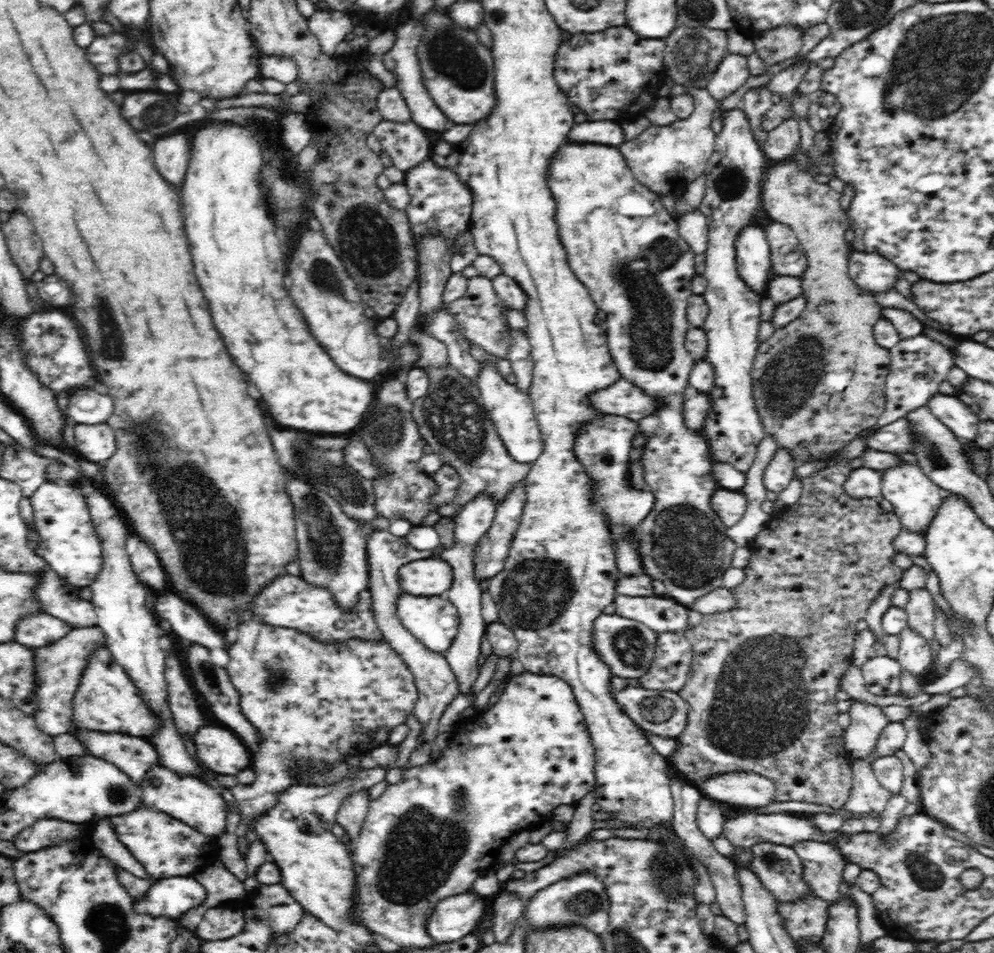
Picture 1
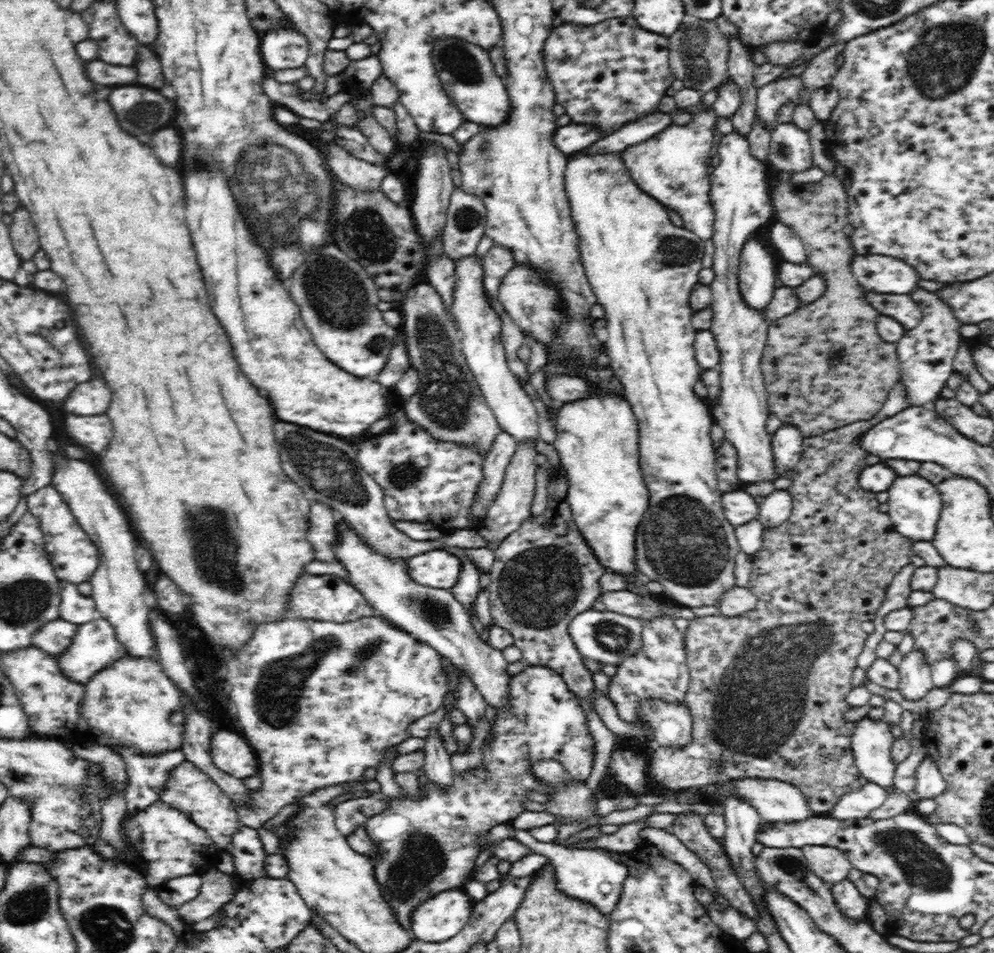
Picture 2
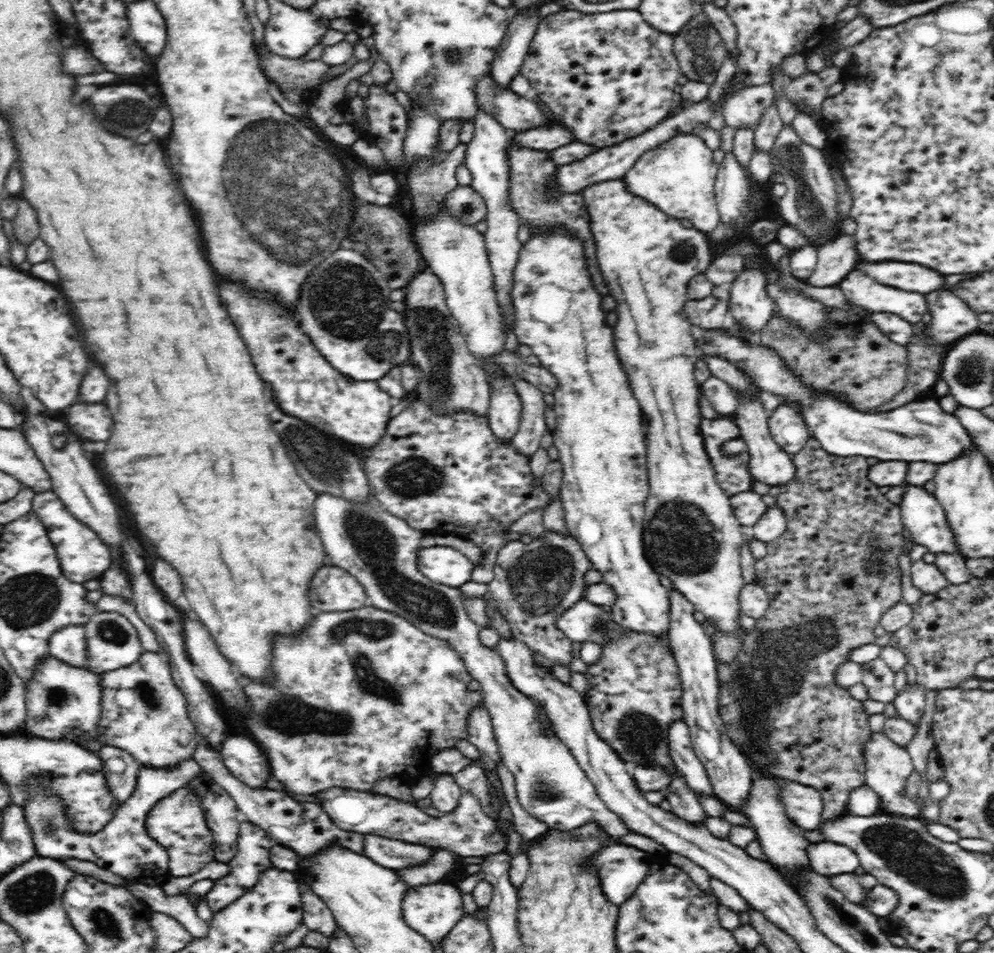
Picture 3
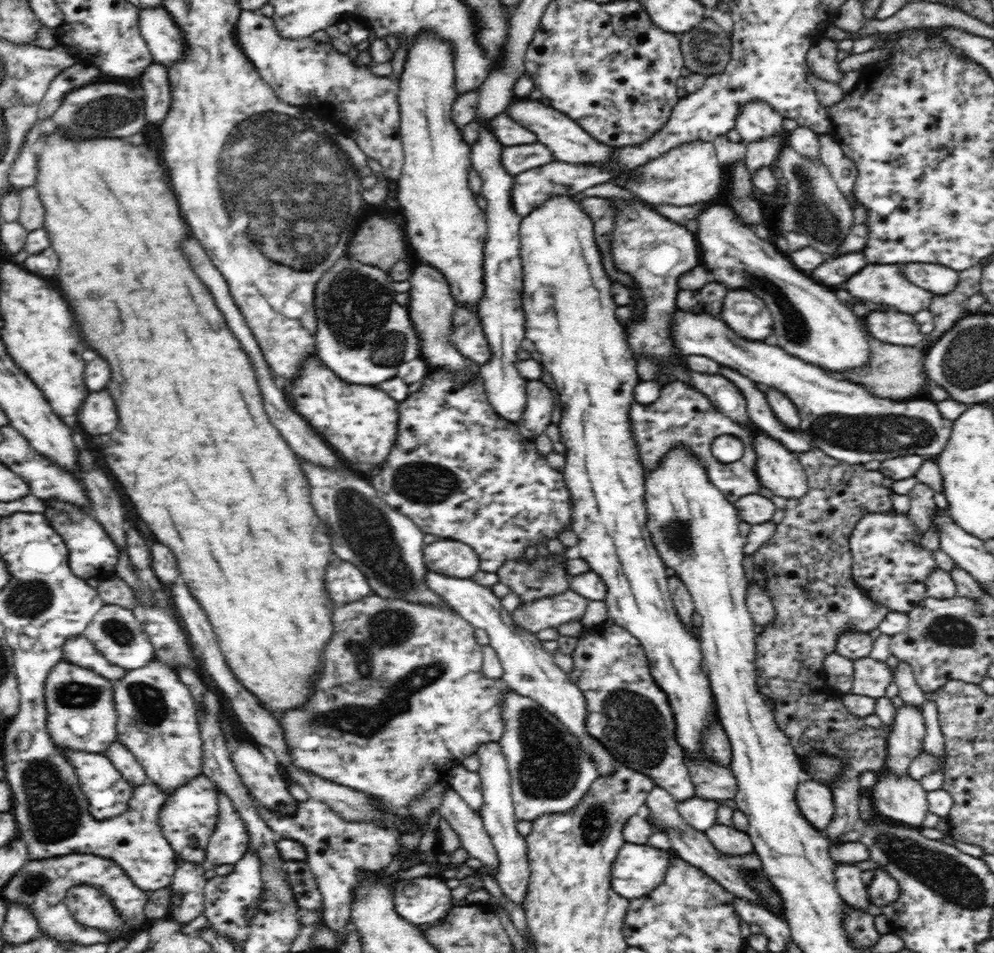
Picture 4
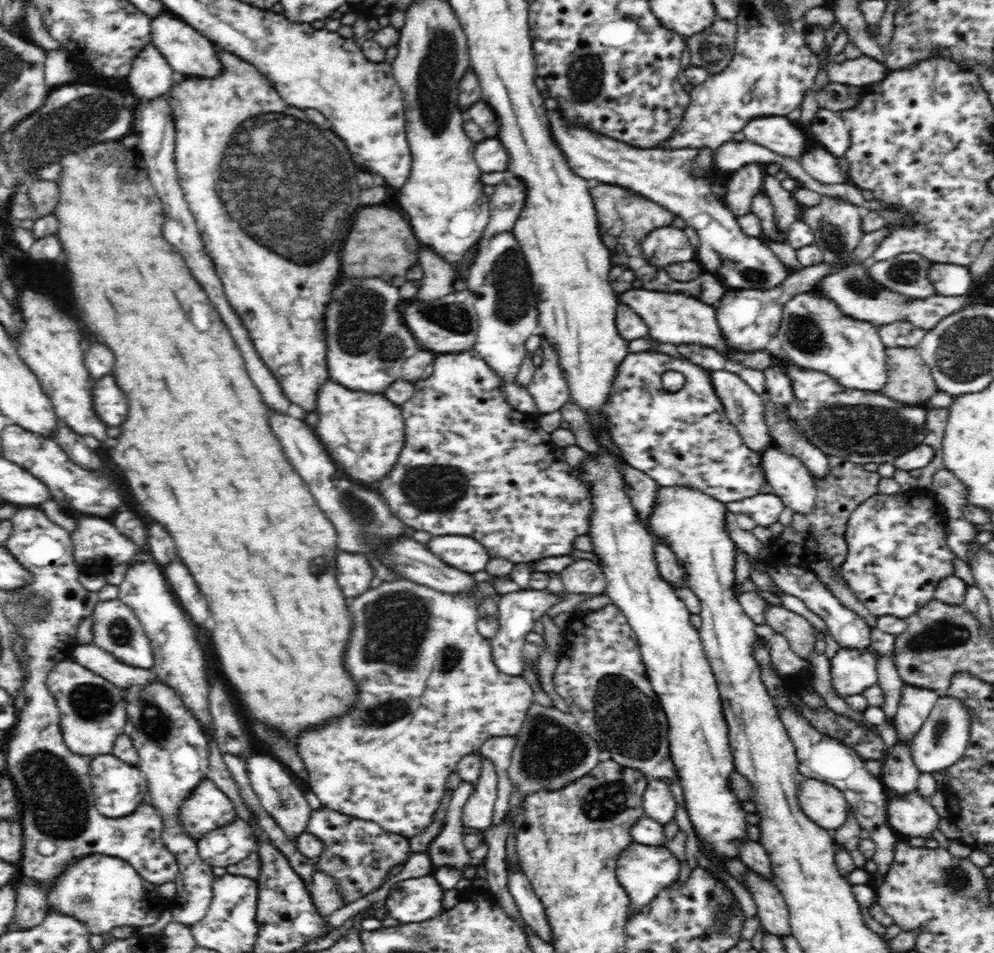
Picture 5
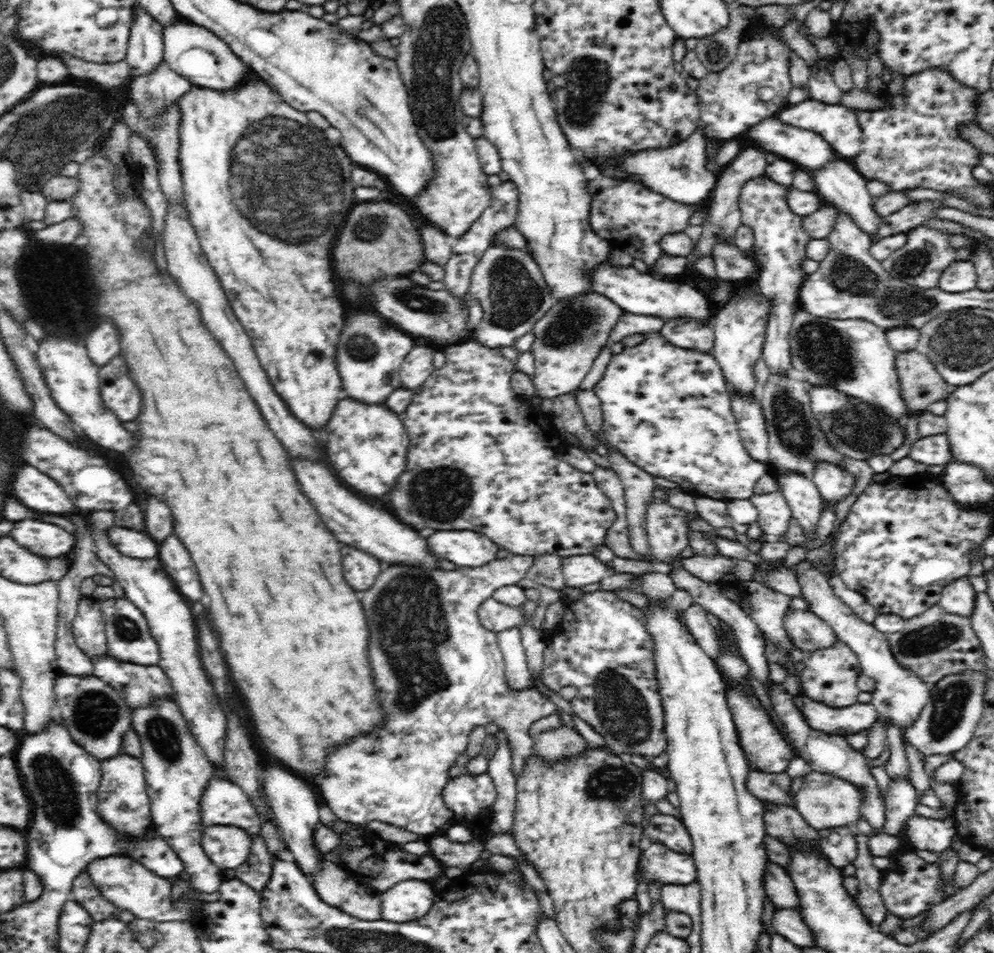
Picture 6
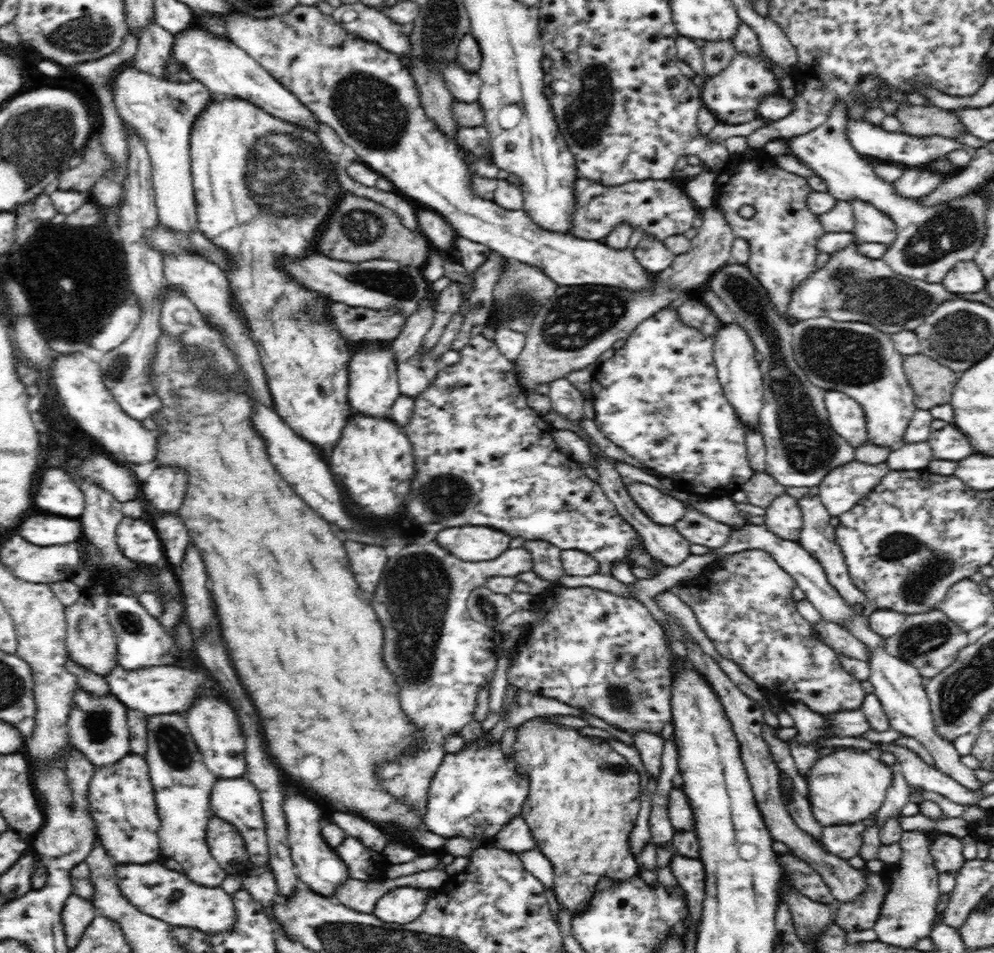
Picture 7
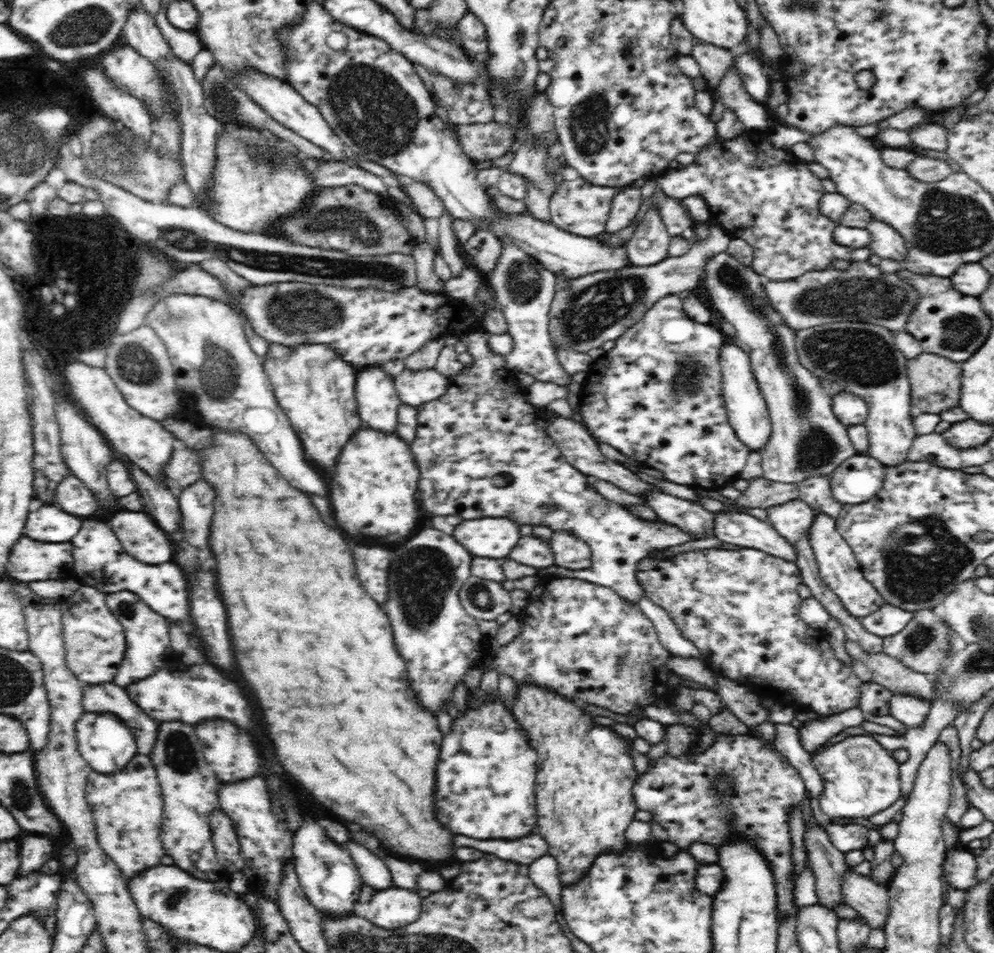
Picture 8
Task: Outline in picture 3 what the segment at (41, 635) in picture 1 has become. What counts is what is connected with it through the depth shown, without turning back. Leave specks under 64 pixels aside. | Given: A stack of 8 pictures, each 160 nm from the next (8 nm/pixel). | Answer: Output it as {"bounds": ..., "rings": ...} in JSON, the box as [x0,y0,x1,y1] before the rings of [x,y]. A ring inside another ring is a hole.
{"bounds":[49,625,87,667],"rings":[[[72,625],[58,629],[49,638],[49,654],[75,667],[87,663],[87,640],[83,626]]]}

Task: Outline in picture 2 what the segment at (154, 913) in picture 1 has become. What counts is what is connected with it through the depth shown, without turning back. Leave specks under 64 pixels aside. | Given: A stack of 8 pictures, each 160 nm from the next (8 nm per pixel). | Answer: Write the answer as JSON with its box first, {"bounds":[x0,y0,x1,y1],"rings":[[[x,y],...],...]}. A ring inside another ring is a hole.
{"bounds":[158,875,202,908],"rings":[[[186,875],[158,885],[159,899],[170,908],[177,908],[194,900],[200,894],[202,879],[196,875]]]}

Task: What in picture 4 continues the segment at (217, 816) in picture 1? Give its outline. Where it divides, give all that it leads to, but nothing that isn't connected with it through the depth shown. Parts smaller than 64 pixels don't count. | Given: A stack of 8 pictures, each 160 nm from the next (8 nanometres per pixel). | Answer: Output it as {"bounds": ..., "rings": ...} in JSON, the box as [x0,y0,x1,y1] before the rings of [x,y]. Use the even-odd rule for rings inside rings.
{"bounds":[206,790,249,866],"rings":[[[221,790],[218,793],[217,828],[206,846],[207,866],[234,864],[249,849],[249,835],[245,823],[231,803],[230,797]]]}

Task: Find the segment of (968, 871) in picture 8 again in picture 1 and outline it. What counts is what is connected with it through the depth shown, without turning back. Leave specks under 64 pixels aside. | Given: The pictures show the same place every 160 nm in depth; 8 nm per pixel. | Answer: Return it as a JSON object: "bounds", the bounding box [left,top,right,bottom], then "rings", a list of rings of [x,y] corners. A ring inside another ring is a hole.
{"bounds":[844,701,889,764],"rings":[[[857,701],[850,706],[848,715],[851,724],[844,734],[846,750],[852,758],[874,764],[876,759],[873,752],[876,751],[876,742],[889,724],[883,708]]]}

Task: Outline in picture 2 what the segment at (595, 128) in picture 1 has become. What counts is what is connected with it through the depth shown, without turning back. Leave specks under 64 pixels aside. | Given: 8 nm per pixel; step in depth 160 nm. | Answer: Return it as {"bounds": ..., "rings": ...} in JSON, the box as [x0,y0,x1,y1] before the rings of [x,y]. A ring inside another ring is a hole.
{"bounds":[552,122,604,155],"rings":[[[570,122],[568,125],[557,127],[554,130],[552,142],[558,150],[568,155],[584,150],[604,137],[604,133],[600,133],[598,129]]]}

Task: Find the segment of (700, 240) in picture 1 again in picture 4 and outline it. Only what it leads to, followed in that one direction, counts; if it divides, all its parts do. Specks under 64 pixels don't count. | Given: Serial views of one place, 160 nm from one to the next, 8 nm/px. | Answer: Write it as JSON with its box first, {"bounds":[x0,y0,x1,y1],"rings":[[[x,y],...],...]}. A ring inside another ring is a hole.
{"bounds":[613,142,726,206],"rings":[[[689,142],[669,150],[661,157],[653,158],[636,167],[629,178],[630,181],[613,181],[616,186],[630,190],[650,204],[672,204],[672,206],[700,206],[720,201],[722,176],[726,169],[718,160],[715,146],[712,142]]]}

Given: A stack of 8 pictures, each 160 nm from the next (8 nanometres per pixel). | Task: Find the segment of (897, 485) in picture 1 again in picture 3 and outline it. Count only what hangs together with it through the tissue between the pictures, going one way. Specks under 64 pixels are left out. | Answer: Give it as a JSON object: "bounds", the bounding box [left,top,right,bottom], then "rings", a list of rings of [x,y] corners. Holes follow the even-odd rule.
{"bounds":[899,483,961,555],"rings":[[[910,483],[904,485],[904,496],[899,504],[900,516],[913,540],[934,554],[961,555],[955,546],[952,529],[940,502],[923,486]]]}

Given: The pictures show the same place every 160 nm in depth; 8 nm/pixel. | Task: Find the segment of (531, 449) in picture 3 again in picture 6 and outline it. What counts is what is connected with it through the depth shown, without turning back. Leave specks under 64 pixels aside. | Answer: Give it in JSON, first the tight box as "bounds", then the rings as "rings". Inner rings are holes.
{"bounds":[533,292,625,400],"rings":[[[592,292],[574,300],[560,300],[534,324],[534,354],[536,367],[533,384],[535,396],[553,400],[562,394],[574,393],[590,372],[595,359],[606,348],[617,320],[625,313],[615,302]]]}

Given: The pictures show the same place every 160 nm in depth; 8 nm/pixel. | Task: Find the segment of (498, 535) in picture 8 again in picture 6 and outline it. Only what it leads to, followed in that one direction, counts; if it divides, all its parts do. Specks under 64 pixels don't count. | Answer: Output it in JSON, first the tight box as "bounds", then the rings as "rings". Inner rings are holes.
{"bounds":[428,530,500,568],"rings":[[[474,530],[434,532],[428,538],[428,546],[439,558],[472,568],[492,562],[500,549],[485,534]]]}

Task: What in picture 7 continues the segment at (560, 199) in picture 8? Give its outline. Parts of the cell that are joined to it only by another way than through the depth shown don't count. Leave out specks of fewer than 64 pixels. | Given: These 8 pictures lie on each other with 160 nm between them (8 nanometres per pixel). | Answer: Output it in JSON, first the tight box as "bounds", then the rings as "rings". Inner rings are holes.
{"bounds":[573,177,701,241],"rings":[[[584,177],[574,184],[573,235],[590,241],[608,237],[618,226],[628,223],[642,228],[644,236],[664,241],[674,235],[685,235],[701,212],[684,189],[671,180],[644,180],[621,185],[603,185]]]}

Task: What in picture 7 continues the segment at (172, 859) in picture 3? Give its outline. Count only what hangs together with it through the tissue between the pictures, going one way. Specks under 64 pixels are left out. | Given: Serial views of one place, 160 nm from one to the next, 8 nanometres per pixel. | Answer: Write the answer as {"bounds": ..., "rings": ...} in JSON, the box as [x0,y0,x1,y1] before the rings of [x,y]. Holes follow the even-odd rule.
{"bounds":[210,777,268,867],"rings":[[[244,777],[235,779],[216,779],[210,797],[211,811],[213,816],[221,818],[239,831],[244,838],[244,845],[250,859],[249,866],[268,867],[268,837],[266,837],[266,825],[263,819],[261,798],[258,789]]]}

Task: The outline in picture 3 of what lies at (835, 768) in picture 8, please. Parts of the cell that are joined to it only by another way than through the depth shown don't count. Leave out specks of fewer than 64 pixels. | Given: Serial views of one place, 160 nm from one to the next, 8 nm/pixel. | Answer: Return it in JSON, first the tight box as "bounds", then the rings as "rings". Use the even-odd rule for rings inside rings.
{"bounds":[779,780,823,830],"rings":[[[783,780],[779,782],[781,803],[786,816],[802,830],[817,830],[822,824],[823,802],[821,794],[812,786]]]}

